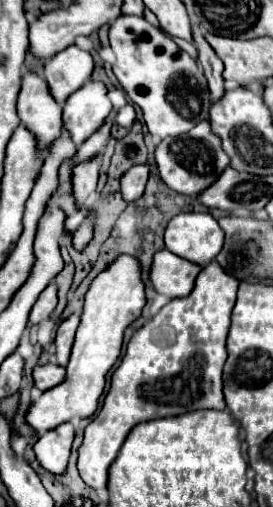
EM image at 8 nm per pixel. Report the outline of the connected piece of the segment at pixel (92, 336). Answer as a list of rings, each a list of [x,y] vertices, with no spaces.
[[[121,255],[115,263],[111,263],[105,271],[101,271],[93,279],[85,295],[85,307],[83,307],[81,323],[71,349],[65,381],[45,391],[31,405],[27,413],[27,423],[39,435],[45,433],[47,429],[55,429],[65,421],[91,417],[97,411],[99,397],[103,395],[103,389],[105,389],[105,377],[121,353],[123,331],[141,315],[141,309],[145,305],[145,287],[143,287],[139,269],[141,265],[135,257]]]

